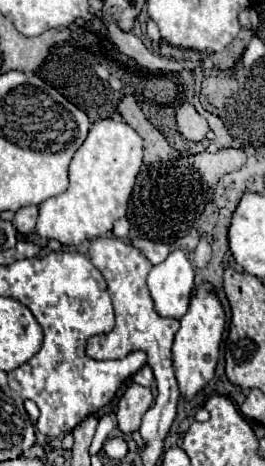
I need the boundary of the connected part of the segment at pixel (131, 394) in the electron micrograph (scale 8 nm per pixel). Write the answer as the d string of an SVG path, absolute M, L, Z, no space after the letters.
M131 384L123 398L119 400L119 406L117 406L117 426L123 434L133 434L139 430L141 426L141 418L143 414L149 410L149 406L153 404L153 394L149 388L143 388L143 386L135 386Z

